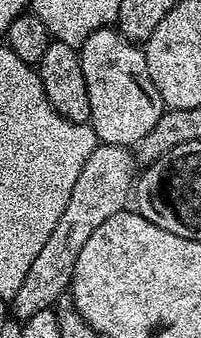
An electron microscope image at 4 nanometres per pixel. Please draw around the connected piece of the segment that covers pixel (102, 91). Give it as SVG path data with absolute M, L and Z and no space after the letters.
M106 28L93 32L79 48L79 53L81 56L81 67L83 68L83 80L87 80L87 96L91 100L91 116L89 117L89 122L93 127L93 131L97 134L98 143L106 146L136 147L137 142L143 140L143 136L147 136L147 132L151 132L151 128L155 128L155 124L159 124L159 116L163 116L167 109L165 101L159 96L159 88L155 88L155 84L151 80L151 72L147 72L147 60L145 59L144 49L142 49L138 43L131 42L129 39L124 38L120 30L116 28Z

